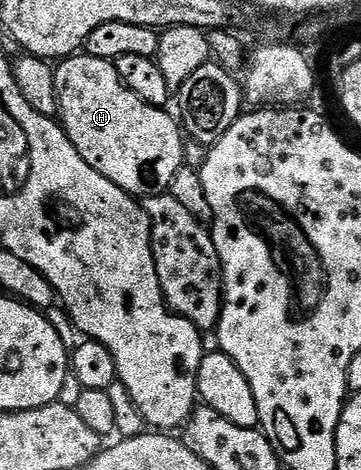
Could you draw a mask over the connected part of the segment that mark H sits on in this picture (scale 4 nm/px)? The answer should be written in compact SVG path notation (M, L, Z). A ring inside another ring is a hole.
M77 54L61 59L55 65L55 70L56 93L60 103L58 120L70 138L74 150L82 154L84 161L133 198L167 193L174 182L174 174L178 174L178 170L185 167L186 140L177 117L175 120L170 114L171 111L142 102L138 94L134 94L124 85L115 63L111 60Z

